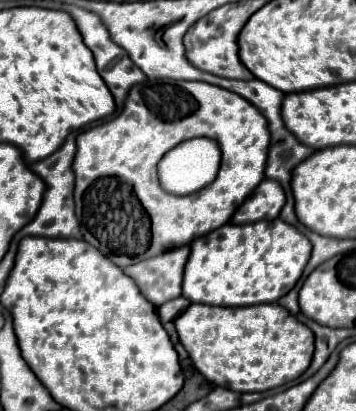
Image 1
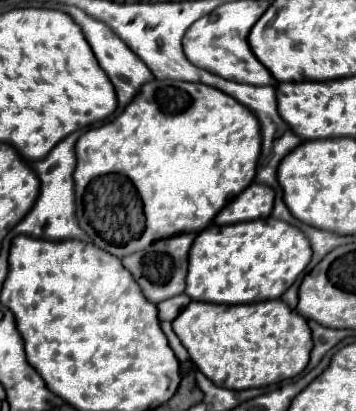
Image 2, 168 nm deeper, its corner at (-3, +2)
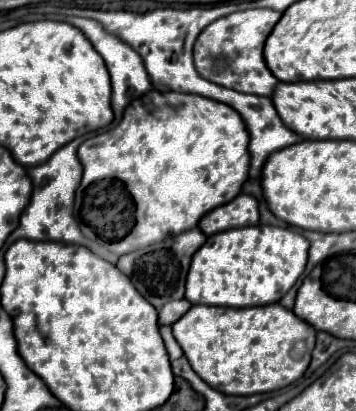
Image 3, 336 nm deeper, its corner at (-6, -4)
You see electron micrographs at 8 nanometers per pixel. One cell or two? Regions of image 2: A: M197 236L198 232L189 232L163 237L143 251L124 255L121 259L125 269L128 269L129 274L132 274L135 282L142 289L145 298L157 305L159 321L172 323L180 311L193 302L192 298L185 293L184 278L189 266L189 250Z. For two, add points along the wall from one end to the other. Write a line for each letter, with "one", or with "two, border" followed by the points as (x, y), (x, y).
A: two, border (184, 293), (168, 297), (157, 305)

